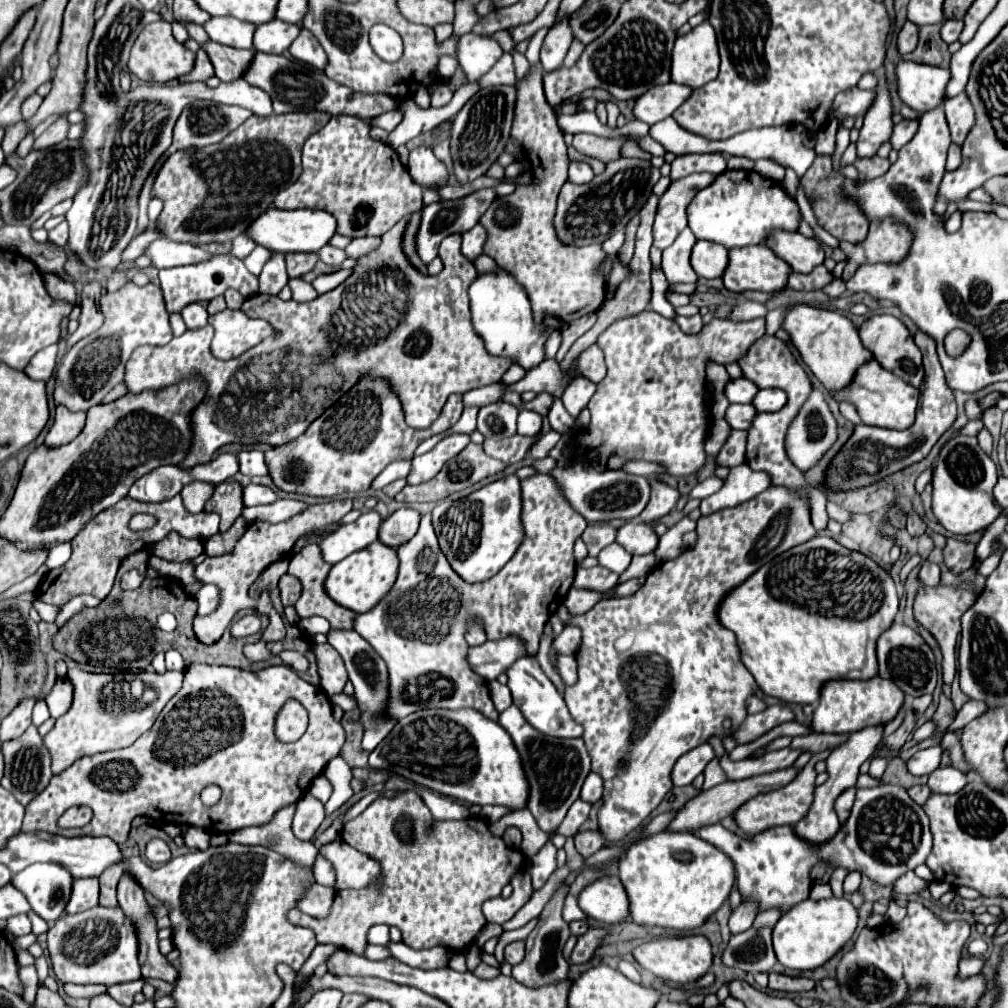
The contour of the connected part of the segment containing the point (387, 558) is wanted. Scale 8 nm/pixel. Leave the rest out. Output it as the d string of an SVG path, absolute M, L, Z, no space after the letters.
M374 542L364 550L358 550L356 554L350 554L342 562L334 564L328 580L326 580L326 592L336 600L340 606L346 606L354 612L368 612L372 610L394 586L398 574L398 554L394 548Z

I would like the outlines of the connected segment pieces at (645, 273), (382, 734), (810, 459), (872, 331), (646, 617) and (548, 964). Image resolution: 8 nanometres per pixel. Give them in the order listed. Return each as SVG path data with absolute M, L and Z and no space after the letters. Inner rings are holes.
M652 194L652 196L648 198L648 202L644 204L644 208L640 210L640 218L642 218L642 222L640 222L640 226L638 226L638 234L636 234L636 252L634 252L634 258L630 260L632 276L630 276L628 280L624 280L624 282L618 286L616 296L614 296L612 300L606 300L606 302L600 306L600 310L596 312L596 314L598 314L598 322L596 322L596 324L594 324L594 326L584 334L584 336L580 336L580 338L572 344L570 352L568 352L566 358L562 360L562 372L568 372L568 370L570 370L570 366L578 360L578 356L584 352L584 348L592 346L592 344L596 342L598 334L602 332L602 328L606 328L608 324L612 324L612 320L618 320L620 316L632 316L632 314L642 312L642 310L648 308L648 302L650 302L650 274L652 274L652 264L650 264L650 256L648 256L648 254L650 254L650 246L652 246L652 224L654 224L654 216L656 216L658 200L660 200L660 196Z
M330 630L328 642L338 650L338 654L344 660L344 666L348 670L348 676L354 684L354 696L358 700L360 708L360 722L364 726L364 738L362 738L362 748L372 752L386 736L388 732L396 726L396 718L390 718L386 714L388 710L388 700L390 700L390 678L388 678L388 668L386 662L372 650L372 646L358 634L358 632L336 632Z
M818 390L802 406L786 436L788 458L800 468L808 470L814 462L834 444L836 440L836 420Z
M876 314L872 318L868 318L862 326L860 326L860 340L862 344L872 352L872 356L890 372L894 372L898 378L906 380L912 386L920 386L922 378L924 378L924 370L922 370L922 356L920 350L914 344L914 338L910 336L908 328L894 316L888 314Z
M770 486L770 488L768 488L768 490L764 490L760 496L756 496L756 498L752 498L752 500L748 500L746 504L740 504L740 506L734 506L734 508L724 508L724 510L718 510L718 512L714 512L714 514L702 516L702 518L698 520L698 528L696 528L696 532L698 532L698 542L696 542L696 546L694 546L694 548L690 548L690 550L684 550L676 560L670 560L670 562L664 562L664 564L656 566L656 568L648 574L646 582L642 584L642 588L640 588L636 594L626 596L626 598L602 598L602 600L600 600L592 610L588 610L586 614L580 614L580 616L572 616L564 604L556 610L556 614L558 614L558 618L562 620L562 624L564 624L564 626L578 626L578 628L582 630L582 644L580 644L580 650L578 650L578 654L576 654L576 660L578 660L578 682L576 682L574 686L568 686L568 688L566 688L566 692L564 692L564 700L566 700L566 706L568 706L568 710L570 710L572 718L574 718L574 720L584 728L582 740L586 742L588 754L590 754L590 758L592 758L592 772L600 774L600 776L602 776L602 780L604 780L604 796L602 796L602 802L604 802L604 804L602 804L602 808L600 808L600 812L598 812L598 828L600 828L600 834L602 834L602 836L604 836L604 840L606 840L606 842L604 842L606 846L610 846L610 844L614 844L614 842L620 842L620 840L624 840L632 830L636 830L636 828L638 828L638 826L648 818L648 814L650 814L650 812L652 812L652 810L662 802L662 798L672 790L672 786L674 786L674 784L672 784L672 768L674 768L674 764L676 764L676 760L678 760L680 756L684 756L686 752L694 750L696 746L700 746L700 744L708 742L712 736L718 736L720 740L728 738L728 736L730 736L730 732L732 732L732 730L736 730L736 728L740 728L740 724L746 720L746 716L748 716L748 712L746 712L746 700L758 692L758 684L756 684L754 676L748 672L748 668L742 664L742 658L740 658L740 646L738 646L736 634L734 634L734 632L730 632L726 626L722 626L722 624L720 624L720 618L718 618L720 604L724 602L724 598L726 598L734 588L738 588L744 580L748 580L748 576L752 576L752 574L754 574L758 568L762 568L766 562L770 562L770 560L772 560L772 558L776 558L778 554L786 552L788 548L794 548L794 546L798 546L798 544L802 544L802 542L808 542L808 540L812 540L812 538L816 536L816 528L812 526L812 520L810 520L808 494L806 494L806 492L802 492L802 490L790 490L790 488L784 488L784 486ZM724 718L730 718L730 720L732 720L732 730L722 728Z
M560 886L556 890L552 900L542 910L536 928L526 938L526 958L512 968L512 976L524 986L536 988L536 986L544 986L544 984L552 984L552 982L564 980L568 976L568 962L562 956L562 946L566 944L566 940L570 936L570 928L568 928L568 924L562 918L562 902L564 902L566 894L568 894L566 886Z

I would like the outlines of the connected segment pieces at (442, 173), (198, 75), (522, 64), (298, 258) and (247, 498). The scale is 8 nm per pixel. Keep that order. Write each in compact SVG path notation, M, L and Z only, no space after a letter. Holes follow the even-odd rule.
M418 146L410 152L408 172L414 176L418 184L424 188L434 188L446 182L446 166L440 162L430 146Z
M198 50L198 52L196 52L196 60L194 60L192 70L190 70L188 74L180 76L178 82L196 82L196 80L206 82L210 76L214 76L214 68L212 68L210 64L212 64L212 62L208 60L208 56L206 56L202 50ZM210 68L212 68L212 70L210 70Z
M514 52L514 68L516 68L516 80L522 80L522 78L524 78L524 74L528 74L530 64L528 64L528 60L526 60L526 56L524 56L524 54Z
M302 252L288 254L288 256L286 256L286 264L288 264L288 278L304 276L306 272L314 270L316 262L318 262L318 256L316 256L316 254L302 254Z
M250 484L244 488L244 504L246 506L258 506L258 504L272 504L276 502L278 496L272 488L268 486L258 486L258 484Z

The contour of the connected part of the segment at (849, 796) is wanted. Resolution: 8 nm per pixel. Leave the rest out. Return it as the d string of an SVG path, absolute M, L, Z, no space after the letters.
M848 788L834 802L834 810L836 810L840 822L844 822L848 818L848 814L850 814L850 808L854 804L854 792L856 792L856 788Z

